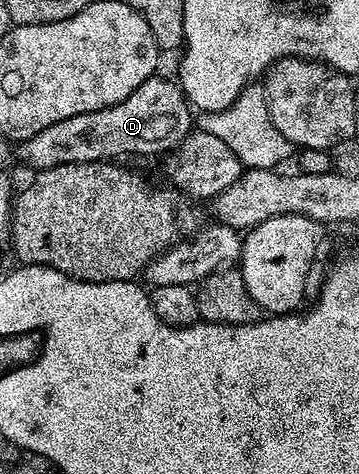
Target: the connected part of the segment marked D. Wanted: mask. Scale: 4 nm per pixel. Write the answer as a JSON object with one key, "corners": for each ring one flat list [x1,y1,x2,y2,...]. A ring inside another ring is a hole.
{"corners":[[161,75,144,79,128,99,116,103,112,107,104,107,100,111,88,111,80,115,72,115,72,119,60,119,58,125,44,127,27,141,21,142,16,149,17,160,23,161,30,171,56,167,64,163,92,163,93,161,109,161,118,159,121,153,159,153,165,155,174,150,189,133,192,132,192,106,182,93,182,87,177,80]]}

